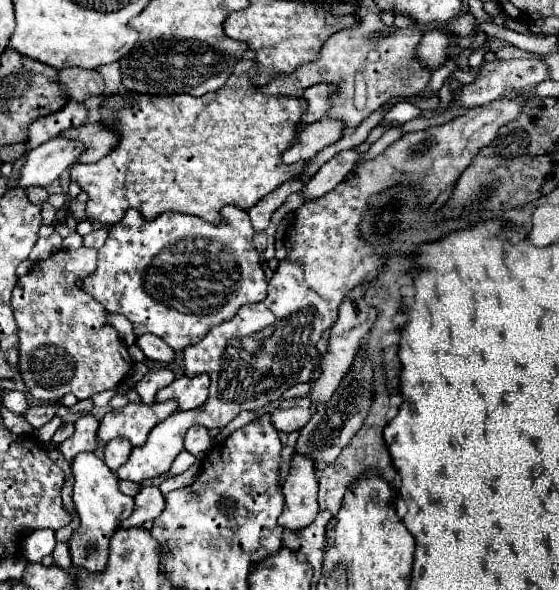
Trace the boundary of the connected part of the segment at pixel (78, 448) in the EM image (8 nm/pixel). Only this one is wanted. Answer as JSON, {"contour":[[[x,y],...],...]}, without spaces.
{"contour":[[[82,414],[74,422],[74,434],[60,444],[60,452],[64,454],[64,458],[68,462],[74,460],[74,456],[80,452],[94,452],[96,450],[98,426],[100,426],[100,422],[92,414]]]}

